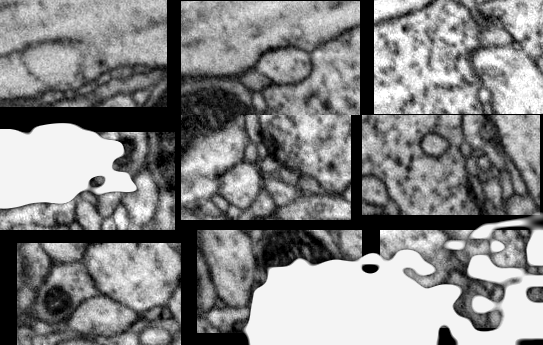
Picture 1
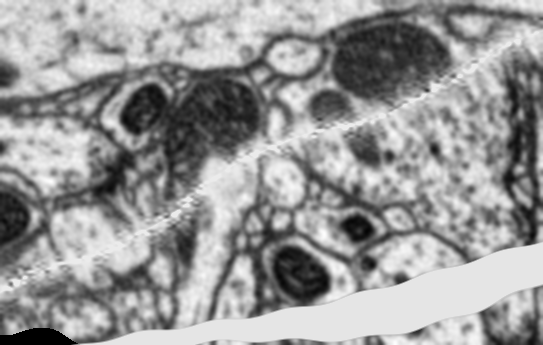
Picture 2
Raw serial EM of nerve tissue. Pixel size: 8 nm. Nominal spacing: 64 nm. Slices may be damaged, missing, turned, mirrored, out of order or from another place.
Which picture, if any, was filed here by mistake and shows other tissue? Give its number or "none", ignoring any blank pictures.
none

